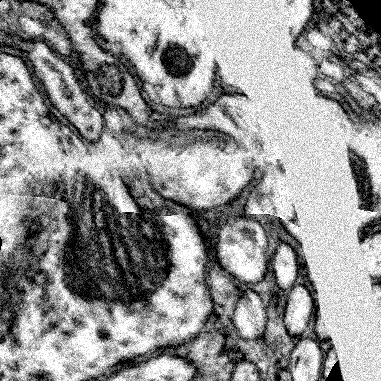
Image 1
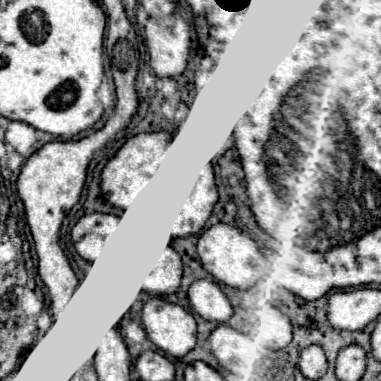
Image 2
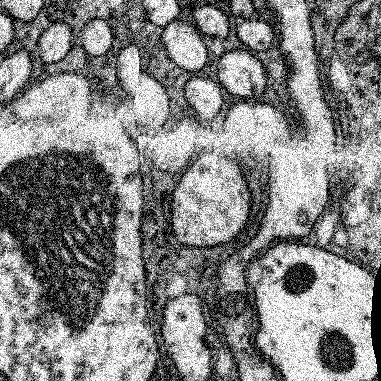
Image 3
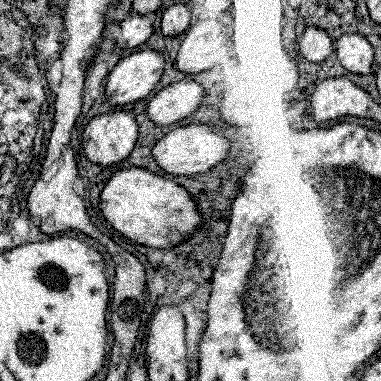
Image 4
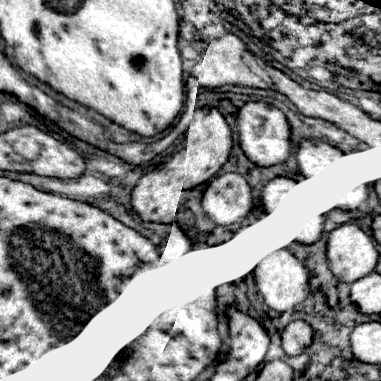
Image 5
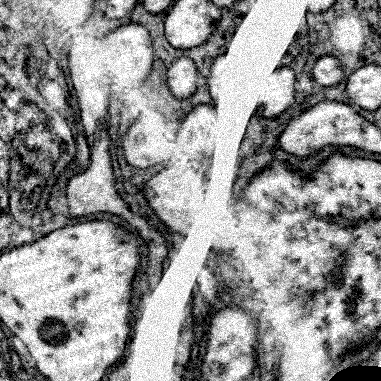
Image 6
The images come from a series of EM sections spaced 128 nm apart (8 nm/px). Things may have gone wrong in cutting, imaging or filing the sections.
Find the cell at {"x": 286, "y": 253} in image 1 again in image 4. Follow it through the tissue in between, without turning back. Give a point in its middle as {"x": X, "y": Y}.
{"x": 174, "y": 102}

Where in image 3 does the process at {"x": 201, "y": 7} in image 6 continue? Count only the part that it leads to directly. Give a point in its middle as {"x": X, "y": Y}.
{"x": 182, "y": 45}

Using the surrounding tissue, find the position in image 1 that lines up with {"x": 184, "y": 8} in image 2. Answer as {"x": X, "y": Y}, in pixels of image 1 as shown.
{"x": 35, "y": 90}

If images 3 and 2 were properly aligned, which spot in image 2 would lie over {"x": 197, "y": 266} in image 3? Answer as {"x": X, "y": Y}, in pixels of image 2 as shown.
{"x": 162, "y": 105}

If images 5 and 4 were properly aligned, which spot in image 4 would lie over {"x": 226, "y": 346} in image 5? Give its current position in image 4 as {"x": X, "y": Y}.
{"x": 342, "y": 126}

